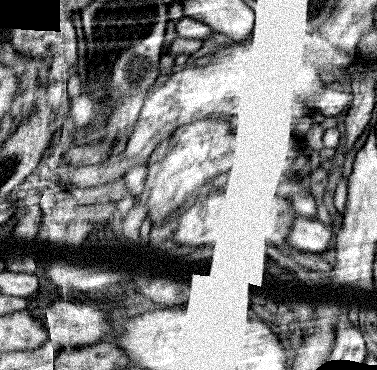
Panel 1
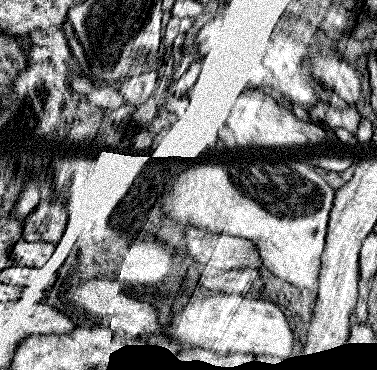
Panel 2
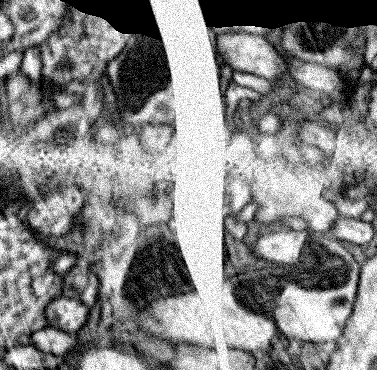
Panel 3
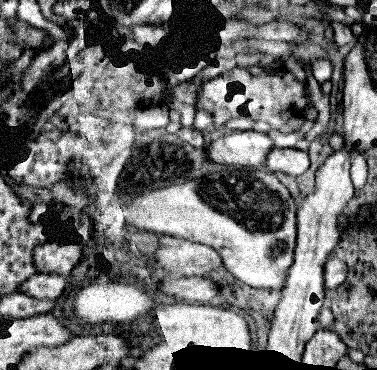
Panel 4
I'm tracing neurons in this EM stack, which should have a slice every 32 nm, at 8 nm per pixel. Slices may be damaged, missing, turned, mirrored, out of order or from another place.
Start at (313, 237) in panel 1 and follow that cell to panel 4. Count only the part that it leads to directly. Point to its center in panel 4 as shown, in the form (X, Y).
(290, 161)

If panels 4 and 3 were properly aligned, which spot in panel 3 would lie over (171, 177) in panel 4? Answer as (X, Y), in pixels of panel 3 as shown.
(177, 281)

